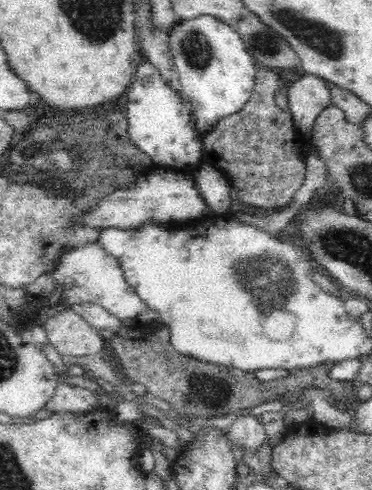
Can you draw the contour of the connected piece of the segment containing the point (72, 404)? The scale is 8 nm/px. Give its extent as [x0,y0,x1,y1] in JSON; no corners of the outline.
[44,383,100,413]

